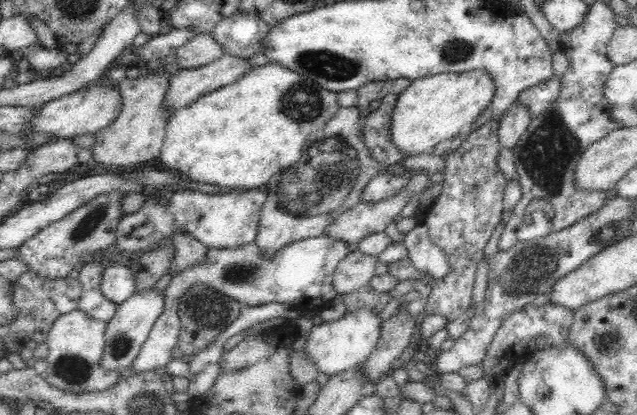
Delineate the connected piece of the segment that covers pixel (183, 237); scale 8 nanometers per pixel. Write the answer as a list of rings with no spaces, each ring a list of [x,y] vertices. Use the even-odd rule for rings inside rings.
[[[176,232],[170,243],[174,246],[174,257],[172,257],[166,273],[170,273],[171,277],[194,264],[202,263],[209,252],[202,242],[184,232]]]

